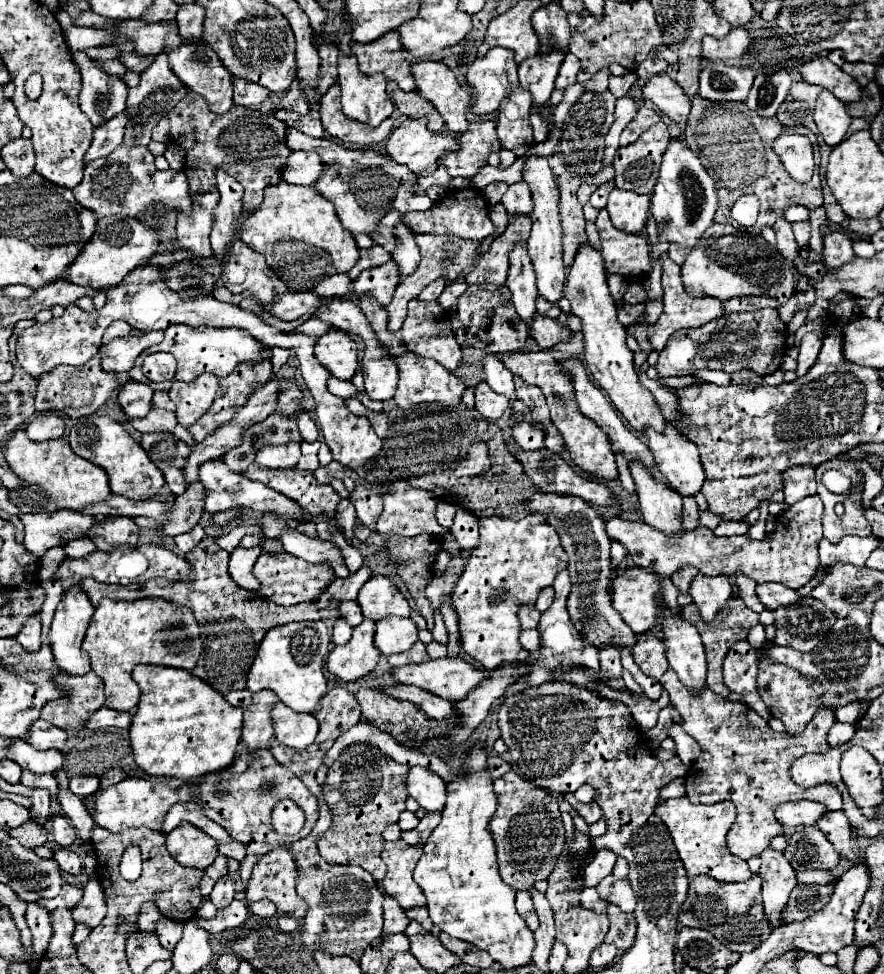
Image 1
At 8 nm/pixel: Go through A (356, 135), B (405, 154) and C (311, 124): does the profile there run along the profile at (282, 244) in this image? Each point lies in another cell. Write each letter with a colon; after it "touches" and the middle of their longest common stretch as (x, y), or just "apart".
A: apart
B: apart
C: apart

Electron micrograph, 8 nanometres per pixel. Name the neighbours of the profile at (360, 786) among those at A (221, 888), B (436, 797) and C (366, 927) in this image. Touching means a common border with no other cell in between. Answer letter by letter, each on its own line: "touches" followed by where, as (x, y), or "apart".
A: apart
B: touches (406, 782)
C: touches (338, 864)

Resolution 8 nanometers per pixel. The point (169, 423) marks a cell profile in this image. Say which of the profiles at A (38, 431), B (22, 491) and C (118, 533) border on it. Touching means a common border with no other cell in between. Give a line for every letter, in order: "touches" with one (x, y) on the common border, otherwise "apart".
A: apart
B: apart
C: apart

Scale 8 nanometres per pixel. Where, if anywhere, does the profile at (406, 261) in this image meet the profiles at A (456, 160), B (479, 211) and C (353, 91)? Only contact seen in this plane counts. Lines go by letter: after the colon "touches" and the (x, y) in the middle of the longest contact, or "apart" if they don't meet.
A: apart
B: touches (408, 227)
C: apart

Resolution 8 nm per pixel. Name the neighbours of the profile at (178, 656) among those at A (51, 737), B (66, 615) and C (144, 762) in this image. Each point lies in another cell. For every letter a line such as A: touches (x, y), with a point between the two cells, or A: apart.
A: apart
B: touches (84, 637)
C: touches (157, 665)

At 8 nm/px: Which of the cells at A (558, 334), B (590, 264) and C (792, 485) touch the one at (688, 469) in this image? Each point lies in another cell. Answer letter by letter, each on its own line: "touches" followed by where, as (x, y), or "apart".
A: apart
B: touches (656, 430)
C: apart

